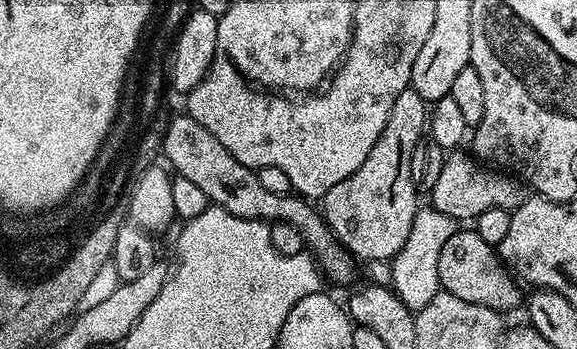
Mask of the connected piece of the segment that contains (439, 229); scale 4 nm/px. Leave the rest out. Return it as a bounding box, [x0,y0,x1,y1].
[391,203,459,310]

